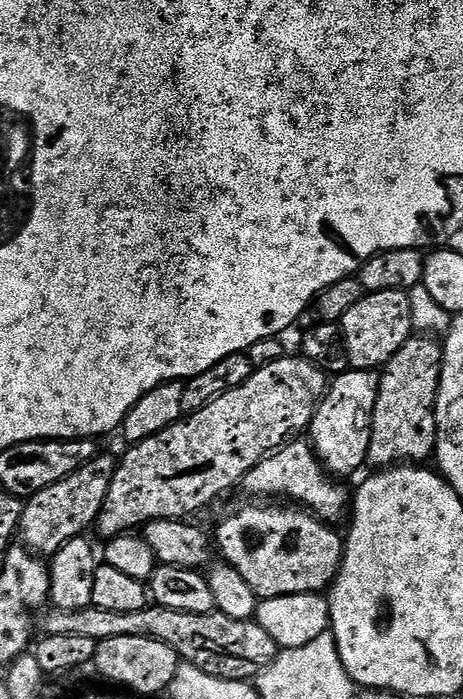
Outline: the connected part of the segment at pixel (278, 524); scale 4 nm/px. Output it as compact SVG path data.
M248 502L245 508L232 512L216 528L214 544L222 555L223 563L228 564L250 585L250 590L261 600L306 594L307 592L323 593L331 589L340 573L340 563L344 561L345 537L335 532L335 527L313 516L311 512L299 507L289 506L284 502Z

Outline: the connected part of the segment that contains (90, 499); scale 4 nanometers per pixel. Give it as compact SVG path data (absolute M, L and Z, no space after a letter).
M97 454L82 470L74 470L70 478L62 478L62 482L54 482L54 486L46 486L46 490L27 497L18 529L19 539L24 539L21 540L23 547L33 554L51 558L66 542L84 536L87 528L91 529L100 517L106 494L110 494L110 482L114 482L117 463L115 455Z

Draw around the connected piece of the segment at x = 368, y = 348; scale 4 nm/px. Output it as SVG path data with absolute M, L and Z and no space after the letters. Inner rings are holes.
M398 290L369 292L352 309L346 310L339 326L352 368L383 369L390 358L394 358L394 354L398 354L398 350L402 350L402 346L414 335L408 293Z

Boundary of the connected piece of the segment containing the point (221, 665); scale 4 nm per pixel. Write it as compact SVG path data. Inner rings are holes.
M149 606L134 610L134 614L117 614L115 610L83 608L82 610L62 610L52 608L42 616L43 631L49 636L70 634L74 638L90 638L94 641L123 636L145 636L174 649L183 662L193 664L214 678L252 682L281 651L279 646L262 630L255 619L239 620L226 618L221 612L210 614L186 614L182 610L170 610L159 606Z

